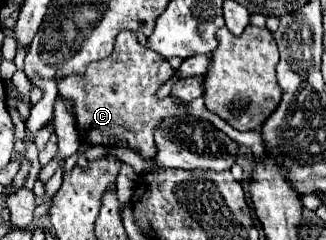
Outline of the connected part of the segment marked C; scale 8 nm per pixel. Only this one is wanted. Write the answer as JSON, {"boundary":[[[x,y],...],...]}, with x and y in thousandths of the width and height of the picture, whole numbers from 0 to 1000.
{"boundary":[[[368,129],[368,146],[356,154],[350,179],[350,213],[294,263],[276,263],[264,304],[245,313],[209,313],[202,329],[190,329],[178,346],[178,379],[196,413],[209,413],[227,446],[227,488],[233,488],[233,538],[245,554],[245,579],[270,604],[344,604],[344,613],[387,613],[405,621],[417,638],[429,638],[448,663],[472,663],[479,646],[479,588],[466,579],[466,546],[491,521],[491,496],[528,488],[528,479],[571,479],[571,429],[540,429],[540,413],[528,413],[528,396],[485,413],[479,388],[485,371],[534,313],[534,288],[515,271],[509,246],[497,246],[497,229],[485,229],[479,213],[436,196],[417,163],[417,138],[405,129]]]}

